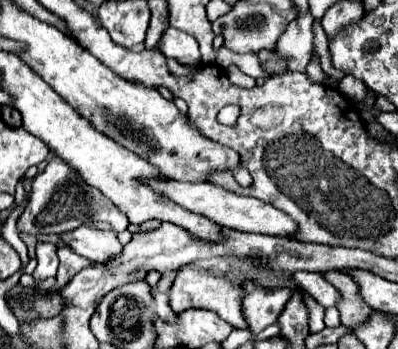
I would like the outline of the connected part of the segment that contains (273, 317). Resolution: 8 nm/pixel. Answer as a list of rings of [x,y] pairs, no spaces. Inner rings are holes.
[[[255,286],[245,298],[247,322],[251,322],[253,332],[261,332],[269,324],[275,324],[281,316],[287,300],[291,298],[291,290],[287,286],[281,288],[263,288]]]

